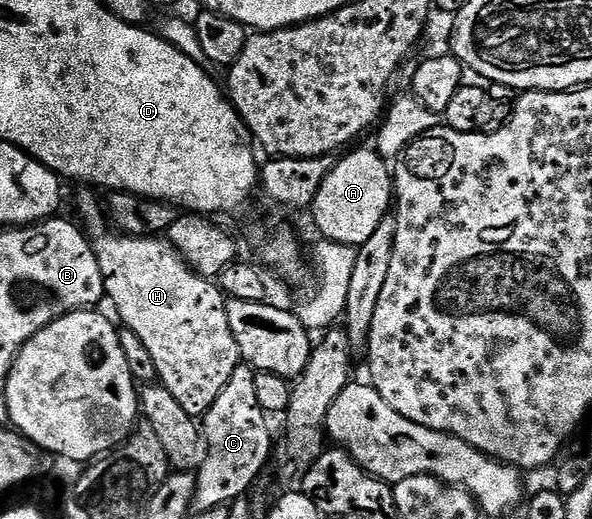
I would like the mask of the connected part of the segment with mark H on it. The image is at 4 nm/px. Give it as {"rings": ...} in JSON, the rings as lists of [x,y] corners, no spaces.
{"rings":[[[93,194],[80,195],[79,213],[87,220],[86,228],[93,238],[97,263],[101,267],[103,291],[106,300],[111,300],[115,308],[114,316],[120,322],[123,320],[122,324],[131,329],[133,335],[138,335],[141,343],[145,343],[149,355],[153,355],[153,363],[157,363],[158,380],[177,399],[177,403],[181,403],[191,417],[202,418],[209,407],[213,407],[217,395],[221,395],[225,383],[229,383],[235,368],[241,364],[237,339],[233,339],[233,331],[229,327],[228,298],[214,280],[196,273],[162,236],[128,237],[115,231],[107,233],[104,206]]]}

